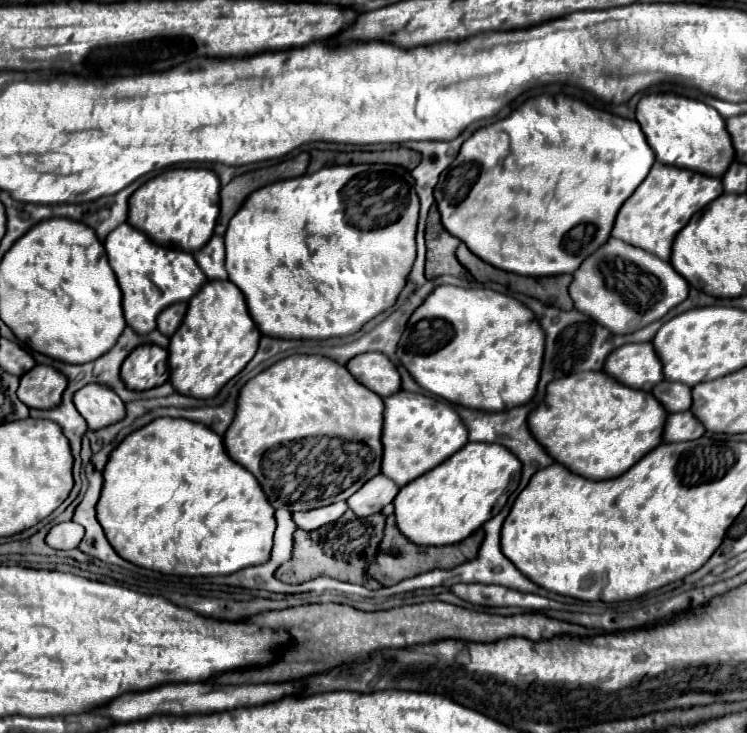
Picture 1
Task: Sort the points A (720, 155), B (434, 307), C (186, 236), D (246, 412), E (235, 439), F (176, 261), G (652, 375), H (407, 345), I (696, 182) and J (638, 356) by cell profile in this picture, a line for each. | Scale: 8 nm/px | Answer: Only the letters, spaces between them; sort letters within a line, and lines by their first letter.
A
B H
C
D E
F
G J
I

